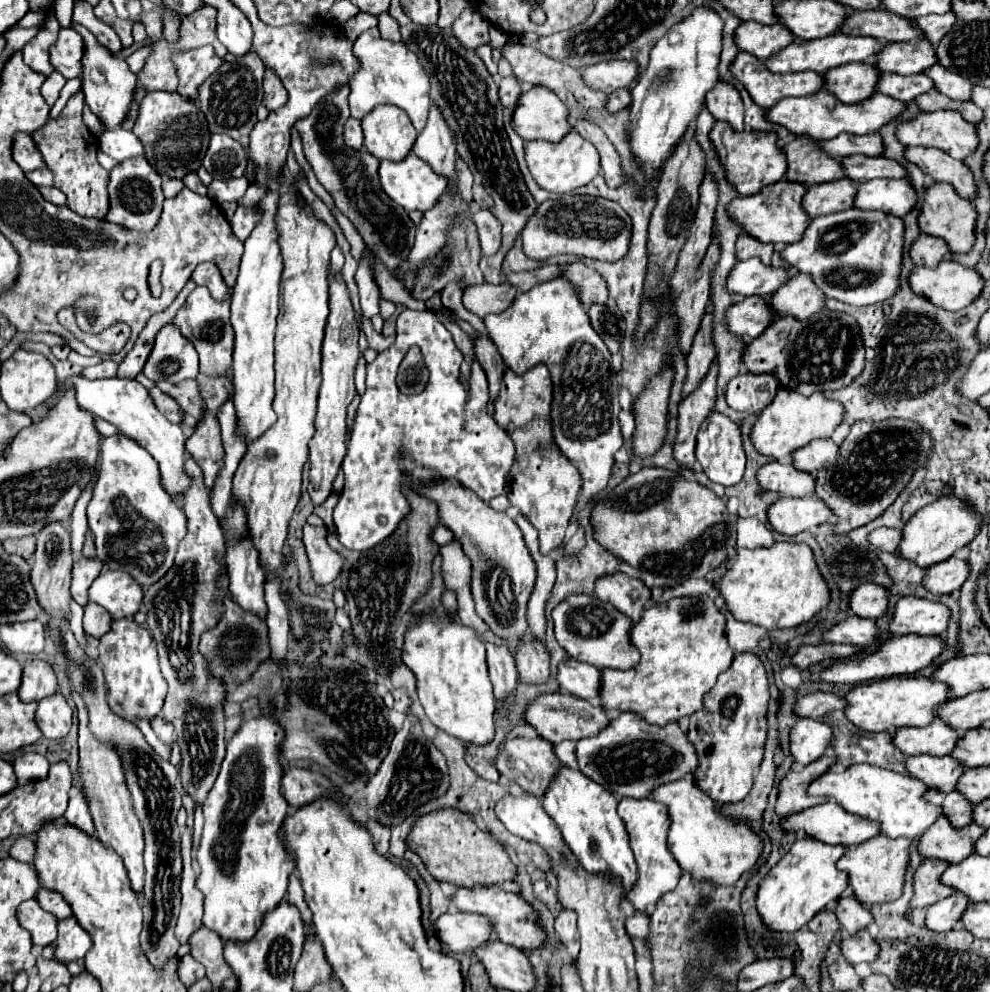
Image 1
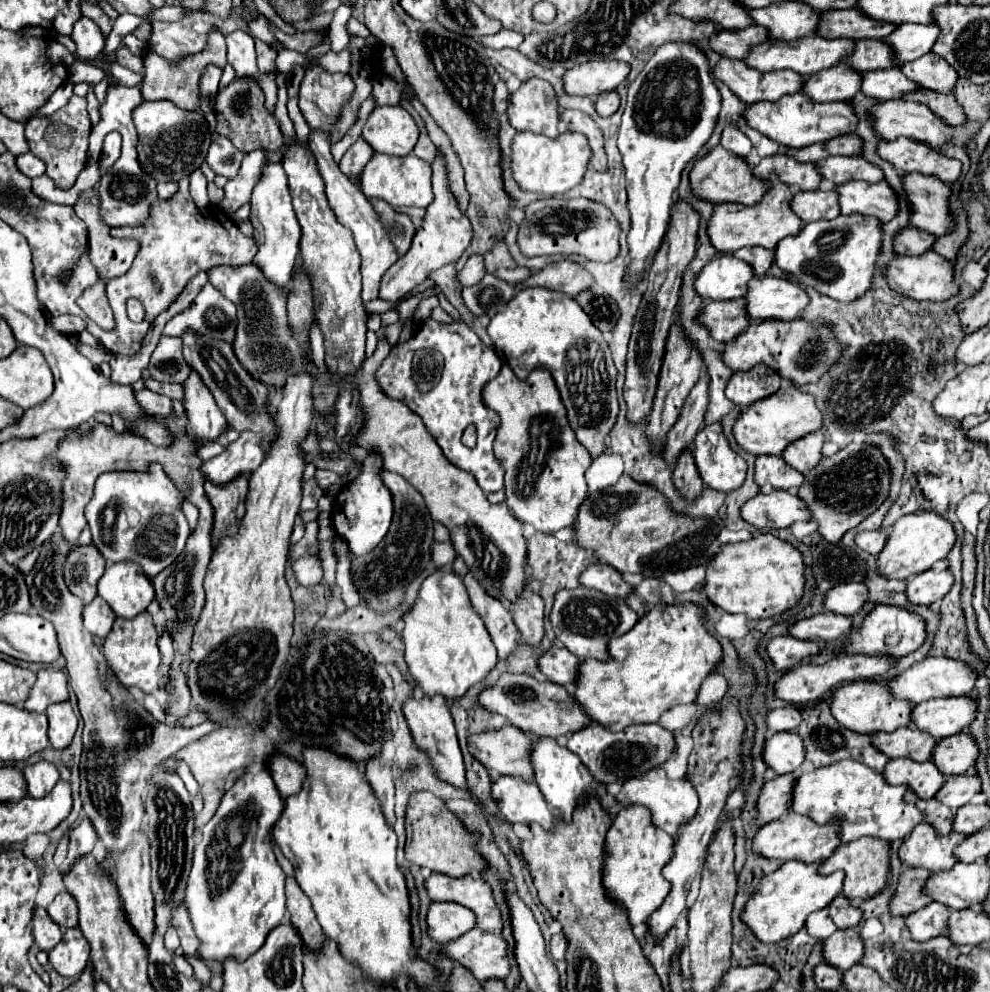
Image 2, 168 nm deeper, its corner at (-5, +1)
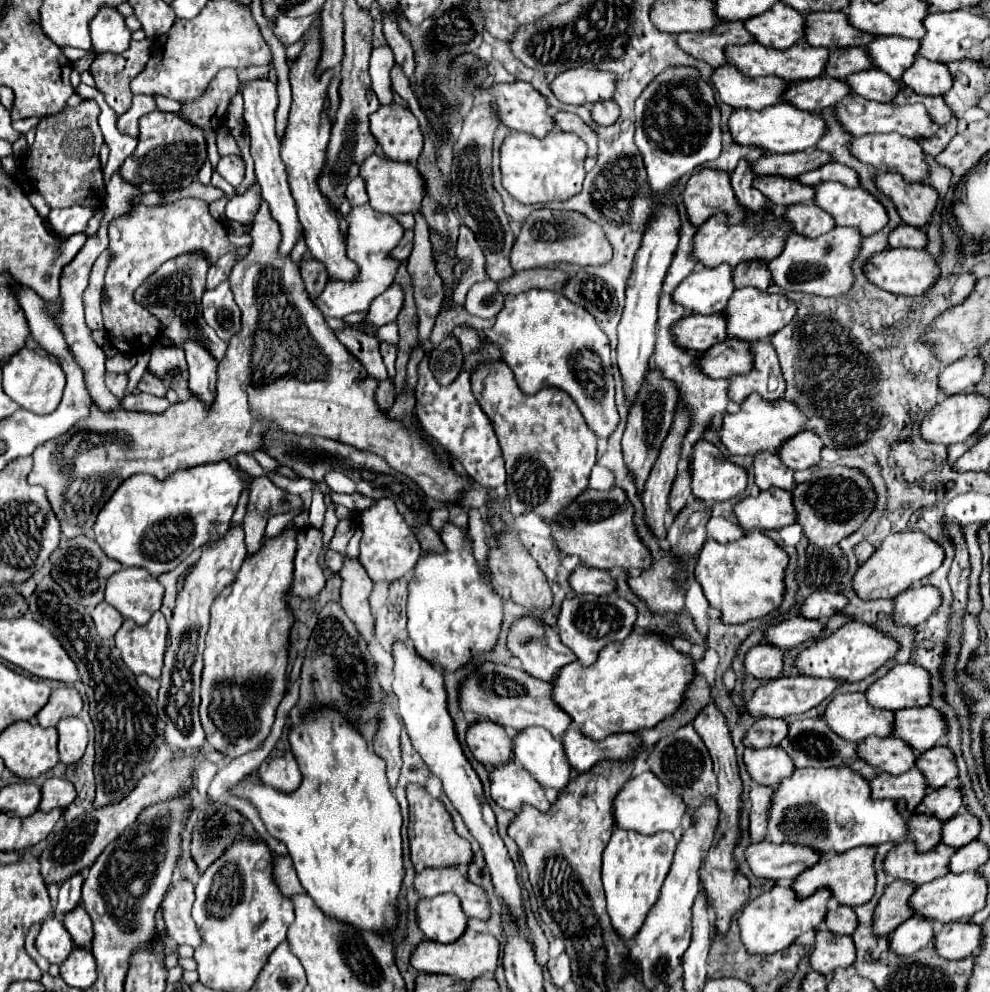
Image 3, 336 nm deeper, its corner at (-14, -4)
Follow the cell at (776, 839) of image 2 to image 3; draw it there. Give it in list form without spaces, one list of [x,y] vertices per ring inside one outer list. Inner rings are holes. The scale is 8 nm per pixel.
[[[771,840],[751,844],[745,850],[745,856],[755,876],[783,882],[795,880],[799,874],[821,860],[821,854],[809,846],[791,842],[773,844]]]

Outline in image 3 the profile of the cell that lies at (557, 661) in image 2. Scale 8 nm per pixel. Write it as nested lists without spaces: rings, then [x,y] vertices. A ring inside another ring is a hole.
[[[523,616],[511,626],[507,646],[513,652],[513,656],[517,656],[521,660],[525,672],[529,672],[531,676],[535,676],[539,680],[545,680],[545,682],[553,682],[559,674],[559,668],[577,660],[577,656],[559,640],[557,630],[553,630],[549,626],[543,626],[541,620],[535,620],[531,616]]]

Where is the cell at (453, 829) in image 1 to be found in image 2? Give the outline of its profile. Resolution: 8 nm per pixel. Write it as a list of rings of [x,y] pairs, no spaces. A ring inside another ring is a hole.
[[[418,791],[410,795],[408,809],[406,809],[406,821],[412,825],[412,835],[406,841],[406,859],[414,865],[428,867],[434,873],[444,873],[450,877],[464,877],[464,875],[476,875],[480,869],[486,867],[484,859],[474,851],[476,849],[476,837],[470,835],[460,819],[448,811],[442,799],[432,795],[430,791]]]

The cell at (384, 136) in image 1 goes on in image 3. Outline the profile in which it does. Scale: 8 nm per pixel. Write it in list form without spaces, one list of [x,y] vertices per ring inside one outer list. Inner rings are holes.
[[[399,104],[381,106],[369,116],[371,134],[385,156],[397,162],[415,162],[423,150],[423,134],[409,108]]]

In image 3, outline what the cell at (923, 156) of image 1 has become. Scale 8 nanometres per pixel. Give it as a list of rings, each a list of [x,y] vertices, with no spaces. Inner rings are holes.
[[[861,136],[851,142],[851,152],[863,164],[871,164],[877,172],[897,172],[909,182],[925,182],[929,178],[929,166],[921,144],[907,136]]]

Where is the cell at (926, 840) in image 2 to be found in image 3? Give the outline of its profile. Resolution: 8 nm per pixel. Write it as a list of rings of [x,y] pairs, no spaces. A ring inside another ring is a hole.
[[[911,840],[897,844],[885,858],[885,872],[891,878],[907,880],[917,886],[949,874],[949,858],[957,850],[947,844],[937,844],[929,852],[917,852]]]

